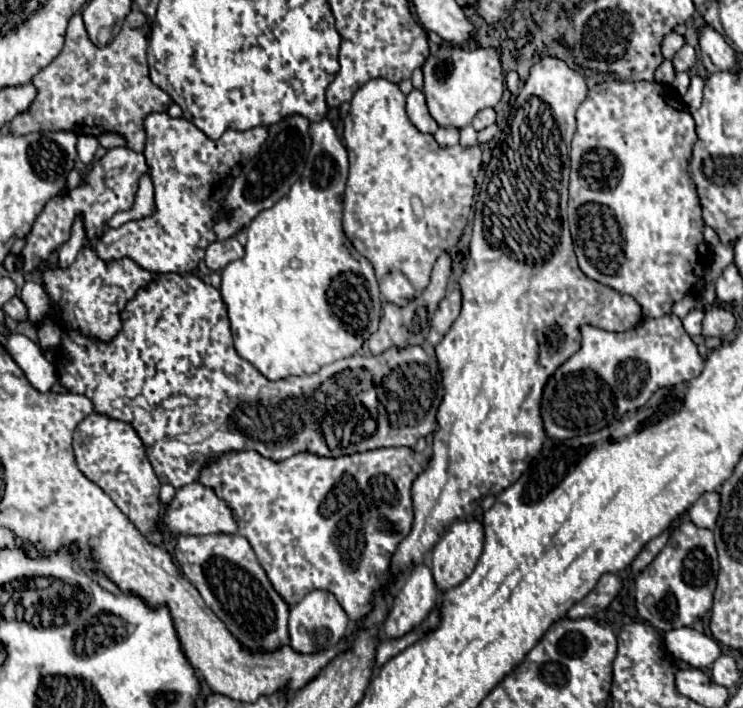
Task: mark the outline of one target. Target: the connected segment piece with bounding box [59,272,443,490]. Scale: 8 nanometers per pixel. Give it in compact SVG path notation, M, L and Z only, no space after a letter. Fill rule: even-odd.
M157 274L153 278L153 282L149 282L147 286L143 286L141 290L137 290L137 294L125 304L125 308L121 310L121 330L117 332L117 336L109 342L103 342L99 338L91 338L81 334L81 330L73 330L73 328L65 328L61 334L61 356L65 358L63 366L59 368L59 384L63 388L67 388L73 394L83 394L93 402L95 414L103 414L109 416L113 420L121 420L127 422L129 426L135 428L137 436L143 440L147 458L157 474L157 478L161 480L161 484L171 484L175 490L179 490L181 486L187 486L189 482L199 482L201 470L205 466L209 466L211 462L215 462L217 458L221 458L221 454L229 454L229 452L241 452L241 450L257 450L263 458L269 458L273 462L283 462L285 458L291 458L293 454L299 452L311 452L317 456L325 456L325 458L339 458L339 456L349 456L349 454L357 454L357 452L367 452L367 450L377 450L377 448L389 448L389 446L409 446L413 448L417 444L419 438L431 434L435 430L435 412L437 406L443 398L443 384L441 384L441 370L435 362L435 358L429 358L423 348L419 346L409 346L401 352L397 352L395 348L379 354L379 356L351 356L351 358L343 358L337 360L333 364L323 366L319 372L311 374L311 376L289 376L277 382L267 380L253 364L249 364L247 360L239 358L235 348L233 348L233 336L229 330L229 320L227 320L227 310L225 304L221 300L221 294L217 288L205 284L201 278L193 276L193 274ZM363 374L371 378L371 382L363 384Z

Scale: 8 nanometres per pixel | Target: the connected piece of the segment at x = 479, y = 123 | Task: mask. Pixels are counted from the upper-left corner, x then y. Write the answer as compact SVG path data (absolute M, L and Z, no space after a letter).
M485 108L485 110L481 110L481 112L475 116L473 128L475 128L475 130L483 130L483 128L491 126L493 122L495 122L495 110L493 110L493 108Z

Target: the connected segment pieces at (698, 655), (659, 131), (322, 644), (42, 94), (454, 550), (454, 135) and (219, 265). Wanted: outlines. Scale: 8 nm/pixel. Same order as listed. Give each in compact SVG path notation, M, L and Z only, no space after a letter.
M679 628L667 632L665 648L677 660L699 670L710 667L721 654L719 642L715 638L709 638L693 628Z
M605 80L601 84L595 84L583 104L577 110L577 132L573 136L571 144L571 182L569 182L569 224L575 244L575 254L579 260L579 268L593 280L599 280L601 284L607 284L615 288L617 292L631 294L643 308L645 318L659 318L665 316L673 302L681 300L685 294L693 288L693 278L701 278L705 274L705 258L707 258L707 244L703 242L703 218L701 218L701 206L695 192L695 186L691 182L689 174L689 156L691 148L697 140L695 134L695 122L691 114L685 108L685 102L675 92L675 98L665 90L667 84L659 82L619 82L619 80Z
M313 590L309 592L297 606L289 612L289 636L291 636L291 648L301 654L313 654L319 650L327 650L329 646L337 646L337 642L345 636L349 624L349 616L329 594L327 590Z
M133 8L113 42L109 42L107 48L97 48L87 38L79 14L75 14L69 22L61 54L33 78L37 100L27 112L19 114L11 122L13 134L29 134L35 130L71 130L75 134L101 136L105 132L117 132L127 138L127 146L131 150L143 152L145 116L151 112L163 112L173 102L169 94L155 86L149 78L149 33L148 18L141 10Z
M457 520L443 534L443 538L433 548L433 558L431 558L431 572L433 572L435 584L441 592L455 588L465 578L469 578L479 556L483 554L483 538L485 538L485 534L483 534L483 526L481 526L479 520Z
M439 128L435 132L435 140L441 148L449 148L449 146L455 146L459 144L459 130L455 128Z
M235 238L213 242L205 252L205 264L215 272L221 272L229 262L237 258L243 258L243 246Z

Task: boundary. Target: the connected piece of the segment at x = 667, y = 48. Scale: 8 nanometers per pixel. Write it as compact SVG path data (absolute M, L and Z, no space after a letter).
M671 32L661 45L662 52L665 52L665 59L670 60L670 52L678 52L684 45L685 39L682 35L677 32Z

